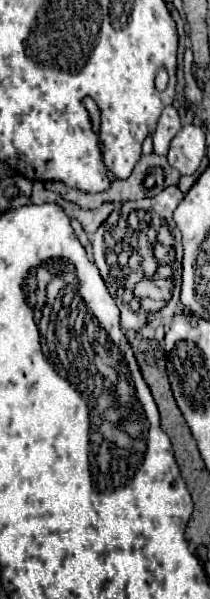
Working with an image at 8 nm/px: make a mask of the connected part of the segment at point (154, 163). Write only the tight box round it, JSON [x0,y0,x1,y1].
[44,153,180,209]

